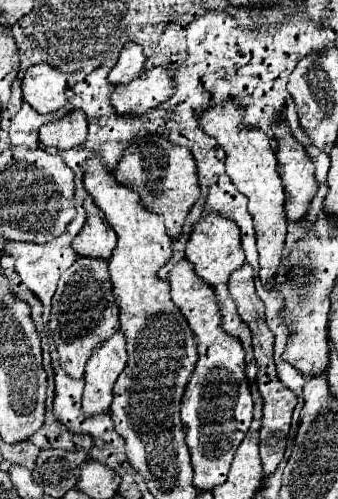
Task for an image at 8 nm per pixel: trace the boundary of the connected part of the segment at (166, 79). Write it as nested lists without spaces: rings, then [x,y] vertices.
[[[167,67],[143,71],[131,83],[121,85],[111,95],[111,105],[119,115],[143,115],[151,107],[165,103],[175,93],[175,81]]]

